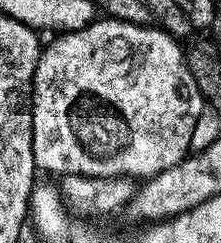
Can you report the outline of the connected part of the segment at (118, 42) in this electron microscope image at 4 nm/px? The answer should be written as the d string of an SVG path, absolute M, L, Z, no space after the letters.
M101 18L76 32L63 32L51 45L42 49L39 68L35 71L35 83L31 94L31 117L33 118L33 158L36 169L56 172L56 177L92 176L93 178L117 178L129 176L146 178L161 174L171 166L177 166L190 153L190 139L197 120L205 111L205 101L197 82L187 64L185 48L176 37L161 28L145 24L130 24L124 20Z

